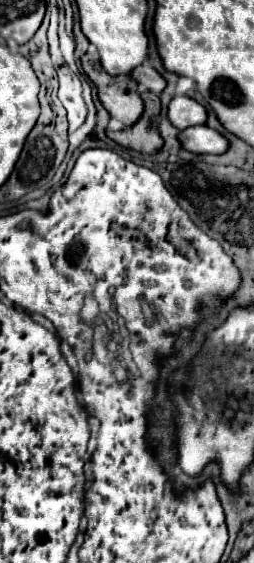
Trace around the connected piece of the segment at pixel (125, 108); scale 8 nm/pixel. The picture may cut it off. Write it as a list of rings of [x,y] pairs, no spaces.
[[[86,53],[82,55],[82,69],[84,73],[90,77],[90,81],[96,85],[98,89],[98,99],[104,105],[104,109],[120,119],[124,125],[134,125],[134,121],[138,121],[138,115],[142,115],[144,105],[142,99],[136,93],[136,83],[134,79],[130,79],[128,75],[108,75],[100,61]]]

